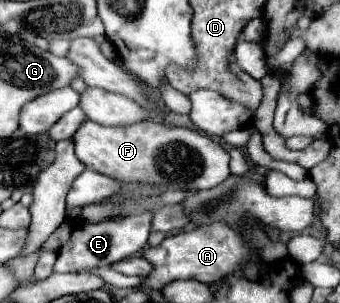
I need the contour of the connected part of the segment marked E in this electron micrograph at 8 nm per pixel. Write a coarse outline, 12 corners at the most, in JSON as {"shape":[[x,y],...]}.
{"shape":[[153,213],[79,225],[55,271],[103,267],[147,245]]}

